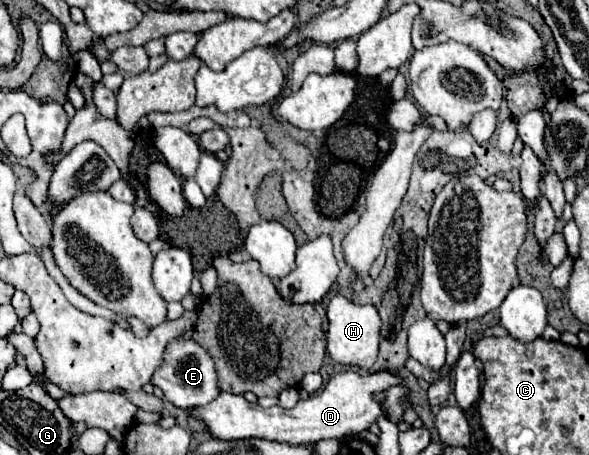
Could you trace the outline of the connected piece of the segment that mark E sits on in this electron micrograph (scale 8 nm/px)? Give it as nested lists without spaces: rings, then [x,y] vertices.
[[[178,337],[172,343],[168,343],[164,351],[164,363],[154,371],[152,383],[164,391],[164,397],[174,407],[180,407],[186,411],[192,407],[204,407],[212,403],[216,395],[220,395],[212,357],[208,355],[208,351],[204,351],[204,347],[200,347],[200,343],[196,343],[194,339],[184,339],[184,337]]]

